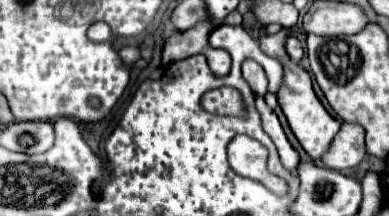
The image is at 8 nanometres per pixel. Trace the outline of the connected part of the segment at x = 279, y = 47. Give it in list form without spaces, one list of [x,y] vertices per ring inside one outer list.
[[[278,32],[278,34],[272,34],[272,36],[268,36],[268,34],[258,36],[260,50],[262,50],[264,54],[276,56],[276,58],[284,64],[284,84],[282,84],[280,94],[278,94],[278,104],[280,104],[282,112],[286,114],[288,124],[290,124],[294,136],[298,138],[298,142],[302,144],[302,148],[306,150],[306,154],[308,154],[312,160],[320,160],[320,158],[328,152],[328,148],[330,148],[334,136],[338,134],[340,122],[334,120],[334,118],[324,110],[324,106],[320,104],[320,100],[316,98],[316,94],[314,94],[314,90],[312,90],[310,74],[308,74],[302,66],[298,66],[296,62],[290,60],[290,56],[286,54],[286,48],[284,48],[284,40],[286,40],[286,32]]]

